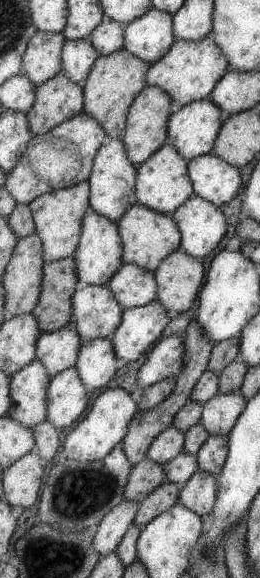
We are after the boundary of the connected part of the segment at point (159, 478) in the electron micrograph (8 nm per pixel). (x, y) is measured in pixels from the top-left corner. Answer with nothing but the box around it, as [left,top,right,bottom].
[125,456,167,503]

